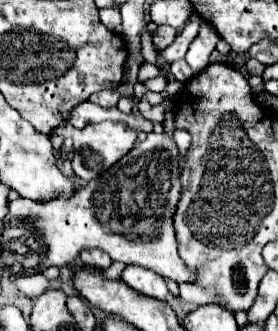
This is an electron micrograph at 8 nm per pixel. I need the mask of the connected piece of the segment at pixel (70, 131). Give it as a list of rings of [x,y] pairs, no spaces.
[[[65,121],[62,125],[55,128],[52,134],[74,139],[72,169],[74,169],[74,175],[82,183],[98,179],[106,169],[110,169],[116,161],[120,161],[136,143],[136,133],[130,127],[126,127],[124,123],[112,123],[112,121],[90,123],[84,129],[76,129],[69,122]]]

